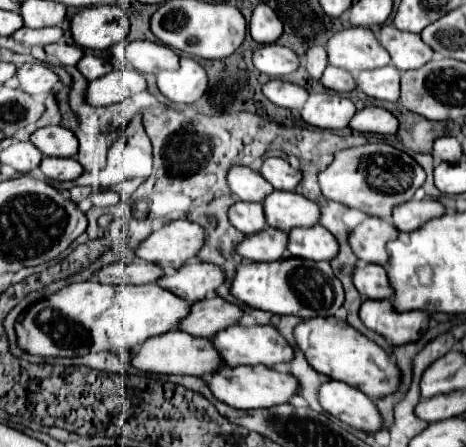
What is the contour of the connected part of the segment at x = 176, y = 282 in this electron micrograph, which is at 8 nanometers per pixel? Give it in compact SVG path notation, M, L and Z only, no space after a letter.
M188 261L180 269L160 277L156 285L172 291L176 297L190 303L212 295L222 281L224 273L216 265L202 261Z

